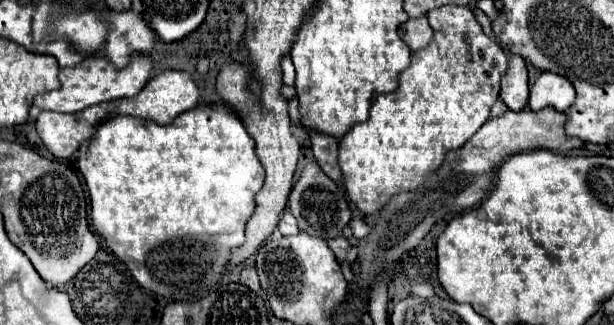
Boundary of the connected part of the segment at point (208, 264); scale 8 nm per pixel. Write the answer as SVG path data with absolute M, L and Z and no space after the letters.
M198 105L196 109L180 113L180 117L176 117L176 121L172 121L170 125L158 125L154 121L146 121L146 119L138 119L138 117L114 115L98 127L98 131L94 133L92 139L82 143L82 147L80 147L80 173L84 175L84 181L86 181L86 187L90 193L90 205L92 205L90 217L92 217L94 231L106 239L106 245L112 249L112 253L120 261L126 263L126 267L130 269L134 279L144 289L148 289L156 295L162 295L166 299L174 299L174 301L186 301L194 295L202 297L222 279L226 265L230 261L232 249L236 249L244 243L244 227L246 227L246 221L252 217L254 207L256 207L254 197L264 185L264 167L254 153L254 141L250 139L244 125L240 125L240 119L236 117L236 113L232 113L224 105Z

